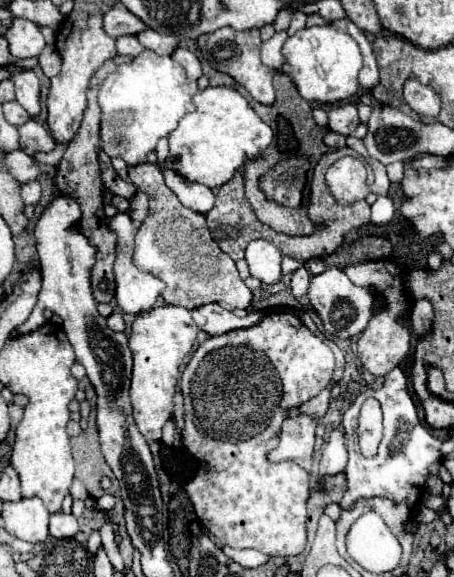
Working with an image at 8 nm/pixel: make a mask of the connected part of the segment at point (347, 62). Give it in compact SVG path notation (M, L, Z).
M331 25L305 27L287 37L281 53L285 55L285 61L279 71L293 79L293 85L305 101L313 105L333 105L357 93L357 75L363 61L359 47L351 35L345 35Z

